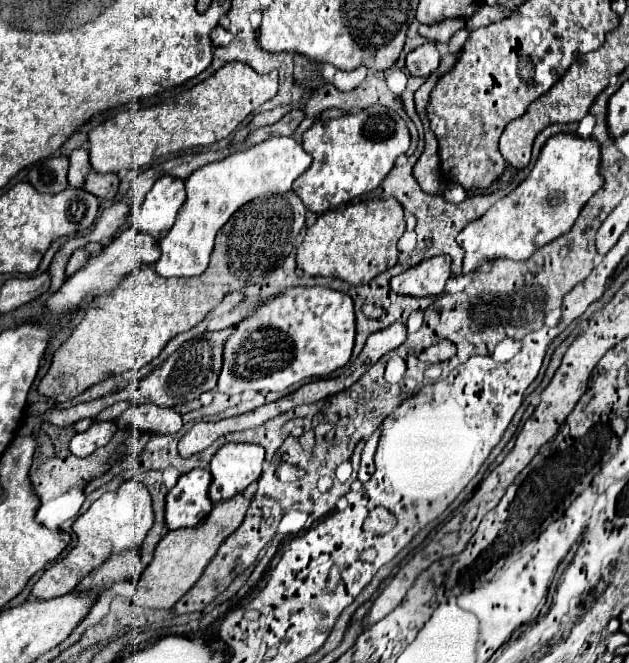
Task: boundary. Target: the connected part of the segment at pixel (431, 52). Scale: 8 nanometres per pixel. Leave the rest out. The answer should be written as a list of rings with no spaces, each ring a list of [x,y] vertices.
[[[427,42],[407,54],[407,70],[411,76],[429,76],[437,70],[441,62],[441,52],[433,42]]]

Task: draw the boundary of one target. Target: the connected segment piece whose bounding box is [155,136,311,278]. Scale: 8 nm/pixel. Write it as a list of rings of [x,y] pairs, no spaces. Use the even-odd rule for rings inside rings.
[[[273,136],[247,150],[239,150],[225,160],[211,162],[195,170],[185,180],[187,204],[179,214],[179,220],[167,236],[161,240],[161,258],[155,270],[161,276],[199,276],[209,266],[213,252],[213,240],[219,228],[239,210],[243,204],[257,196],[285,194],[291,190],[293,180],[311,166],[311,156],[291,136]]]

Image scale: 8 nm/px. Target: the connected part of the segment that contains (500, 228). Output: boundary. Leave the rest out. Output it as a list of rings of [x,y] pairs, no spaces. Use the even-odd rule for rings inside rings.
[[[575,134],[551,136],[531,174],[503,200],[493,204],[483,216],[471,220],[457,236],[457,244],[465,250],[463,274],[473,274],[483,262],[499,258],[529,260],[539,248],[569,232],[587,204],[587,200],[601,188],[599,176],[599,144],[591,138],[583,140]]]

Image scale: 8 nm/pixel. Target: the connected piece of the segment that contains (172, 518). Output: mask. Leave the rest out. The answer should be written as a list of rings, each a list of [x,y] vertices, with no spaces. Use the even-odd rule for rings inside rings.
[[[191,470],[183,474],[177,484],[167,492],[165,504],[165,526],[167,530],[193,528],[213,508],[207,500],[207,488],[211,484],[209,470]]]

